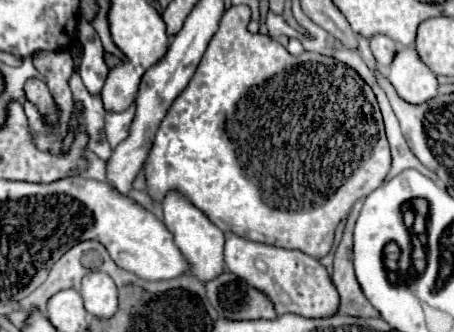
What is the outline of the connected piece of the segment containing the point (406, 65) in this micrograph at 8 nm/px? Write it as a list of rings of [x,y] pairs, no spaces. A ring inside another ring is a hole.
[[[412,46],[398,48],[388,70],[388,80],[396,88],[398,96],[410,104],[428,102],[438,94],[438,80],[434,72],[420,60]]]

